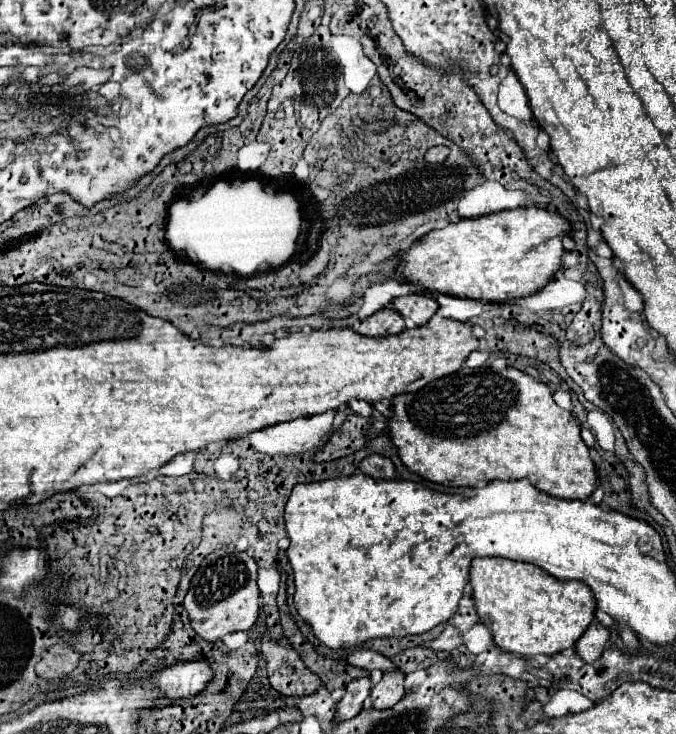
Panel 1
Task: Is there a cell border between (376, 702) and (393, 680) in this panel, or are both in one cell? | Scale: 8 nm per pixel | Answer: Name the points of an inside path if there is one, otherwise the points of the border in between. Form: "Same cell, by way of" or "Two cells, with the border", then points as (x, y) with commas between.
Same cell, by way of (380, 701), (383, 690)

